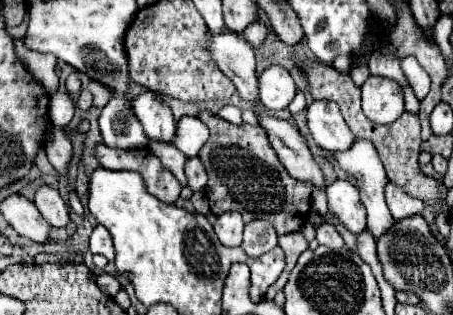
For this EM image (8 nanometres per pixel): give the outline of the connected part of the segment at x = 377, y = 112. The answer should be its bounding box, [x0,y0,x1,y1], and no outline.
[363,76,403,124]

